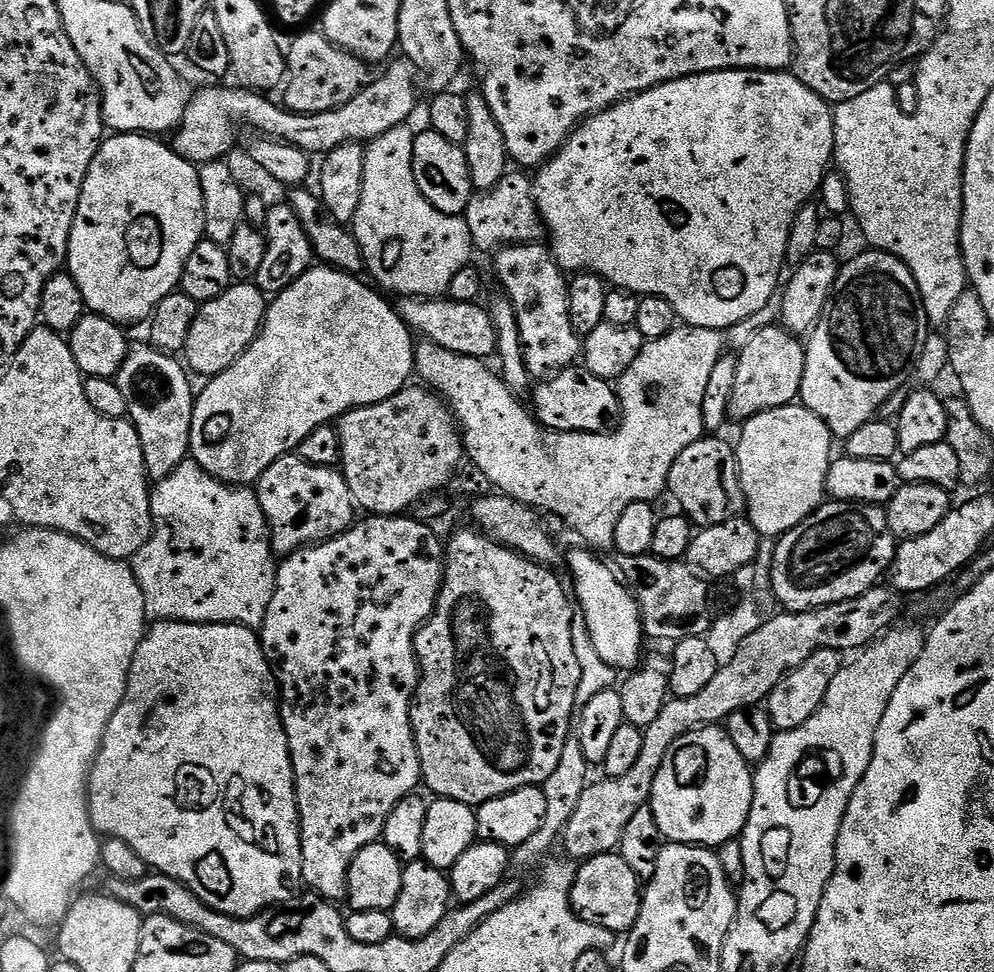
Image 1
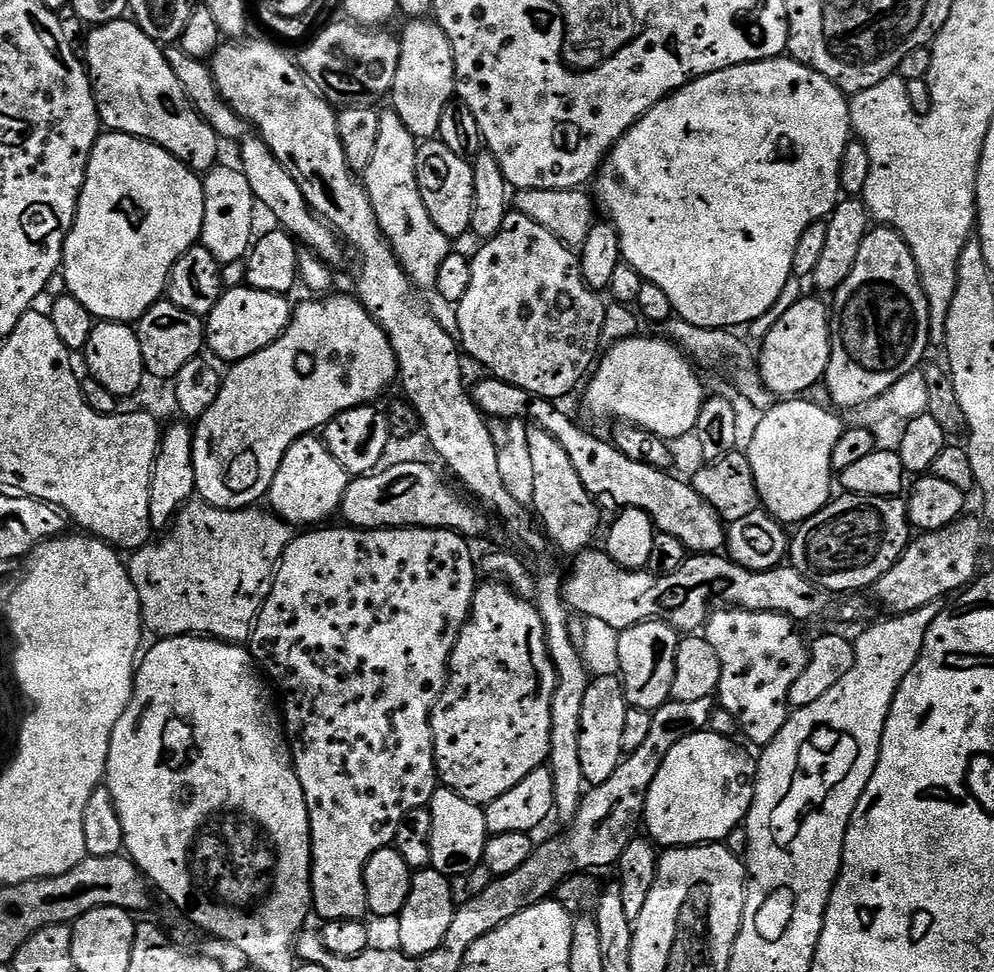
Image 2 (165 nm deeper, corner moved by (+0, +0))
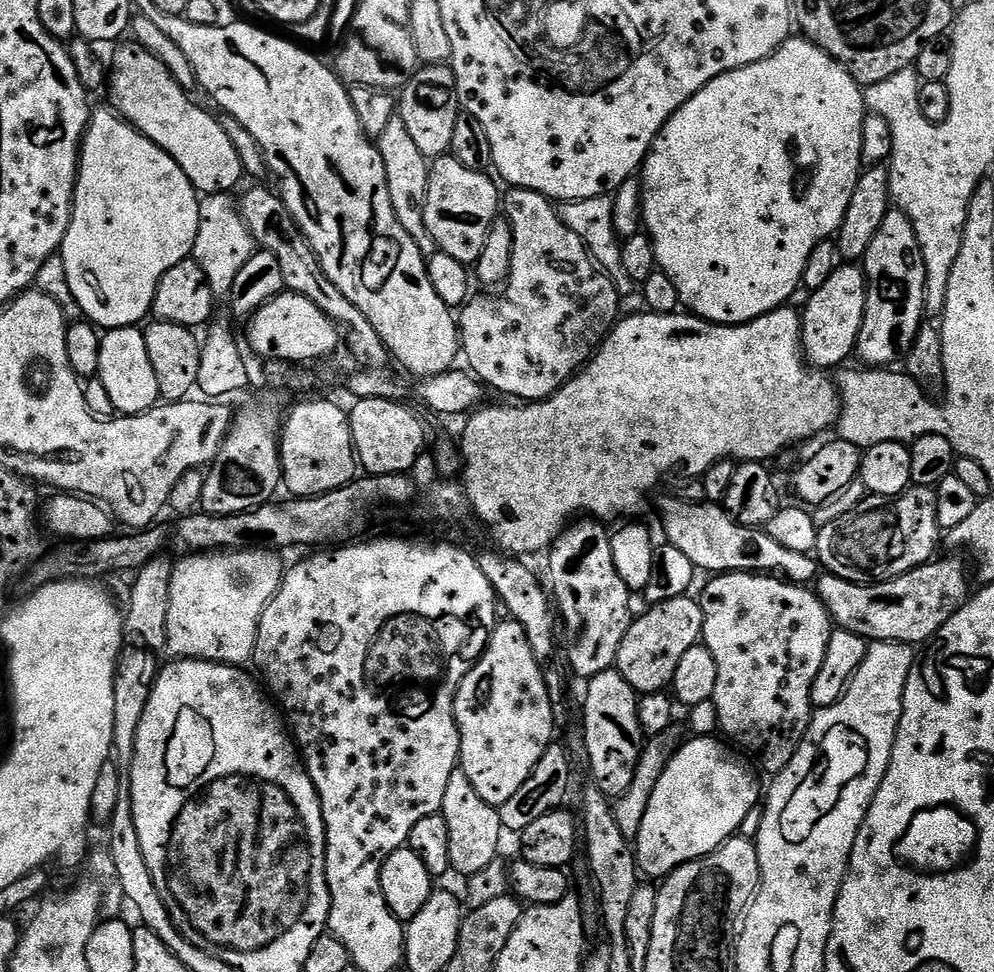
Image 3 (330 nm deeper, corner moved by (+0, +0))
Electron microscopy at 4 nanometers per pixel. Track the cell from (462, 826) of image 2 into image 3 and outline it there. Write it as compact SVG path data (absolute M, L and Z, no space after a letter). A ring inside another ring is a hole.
M457 771L450 774L450 782L446 782L446 798L442 798L440 812L446 818L446 827L450 829L450 862L452 863L451 871L461 872L464 876L476 876L479 872L484 872L496 860L496 855L500 852L500 832L502 825L500 823L500 813L494 806L482 802L482 797L478 790L466 778L466 774Z

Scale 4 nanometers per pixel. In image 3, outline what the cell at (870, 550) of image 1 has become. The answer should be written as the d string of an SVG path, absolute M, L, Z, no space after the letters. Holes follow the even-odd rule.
M909 486L900 496L865 495L864 500L854 506L854 510L842 514L842 518L834 518L834 522L819 529L814 553L819 567L825 573L846 578L855 584L874 584L878 580L889 580L906 574L920 564L929 563L937 555L936 547L939 546L940 540L942 544L935 491L915 486Z

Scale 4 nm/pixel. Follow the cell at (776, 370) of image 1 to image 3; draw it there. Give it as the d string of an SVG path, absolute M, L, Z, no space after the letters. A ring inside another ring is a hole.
M856 262L841 263L830 279L812 293L800 318L800 337L804 343L804 359L821 370L839 369L844 359L855 353L858 334L862 330L862 318L866 310L868 280L863 267Z

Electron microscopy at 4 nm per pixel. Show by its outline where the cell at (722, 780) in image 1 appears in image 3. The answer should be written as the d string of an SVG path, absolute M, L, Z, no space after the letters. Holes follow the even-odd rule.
M698 736L681 744L669 758L666 770L662 770L662 778L658 778L658 786L654 786L654 794L650 794L650 806L646 806L646 818L642 818L642 830L638 830L634 841L636 866L645 877L663 878L674 869L718 850L718 846L739 833L742 818L761 803L762 784L760 788L752 773L753 765L743 755L735 754L740 755L723 739Z

